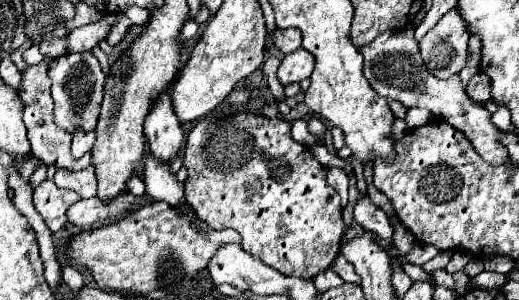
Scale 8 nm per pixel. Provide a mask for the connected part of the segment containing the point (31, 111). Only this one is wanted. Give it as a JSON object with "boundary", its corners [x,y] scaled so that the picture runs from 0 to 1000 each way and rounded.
{"boundary":[[[75,207],[67,220],[52,220],[48,233],[40,233],[40,280],[37,280],[37,320],[44,340],[44,413],[52,427],[56,447],[56,473],[60,473],[60,507],[79,527],[87,547],[114,560],[129,560],[141,573],[148,567],[164,567],[175,547],[175,520],[160,520],[152,533],[137,517],[135,477],[139,447],[116,430],[106,407],[102,407],[102,327],[98,327],[98,267],[91,253],[94,220],[87,207]]]}

